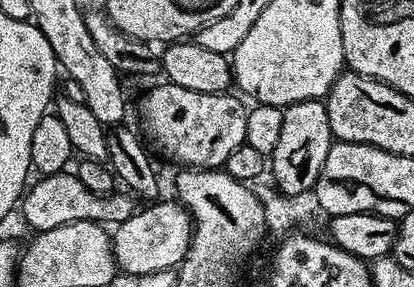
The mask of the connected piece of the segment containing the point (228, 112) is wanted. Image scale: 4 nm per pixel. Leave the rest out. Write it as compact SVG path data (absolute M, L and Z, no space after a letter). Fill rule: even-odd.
M166 80L160 81L160 86L155 86L143 98L143 126L147 129L146 137L156 142L169 157L175 162L180 162L178 165L183 168L198 168L201 170L213 170L222 168L225 160L229 160L229 156L233 152L233 148L244 145L245 143L245 120L247 119L248 107L243 106L244 99L242 97L234 98L234 93L226 94L210 94L209 92L193 92L193 88L181 88L181 84L173 84Z

